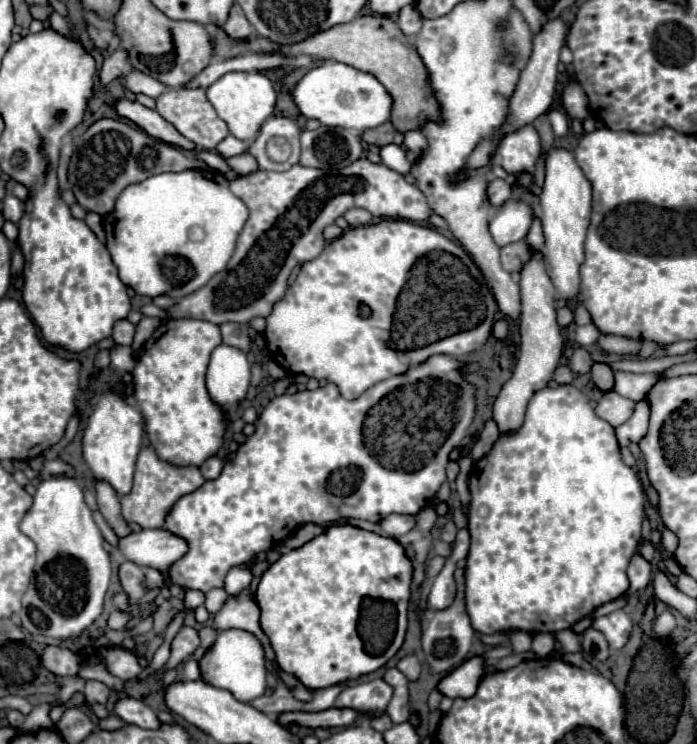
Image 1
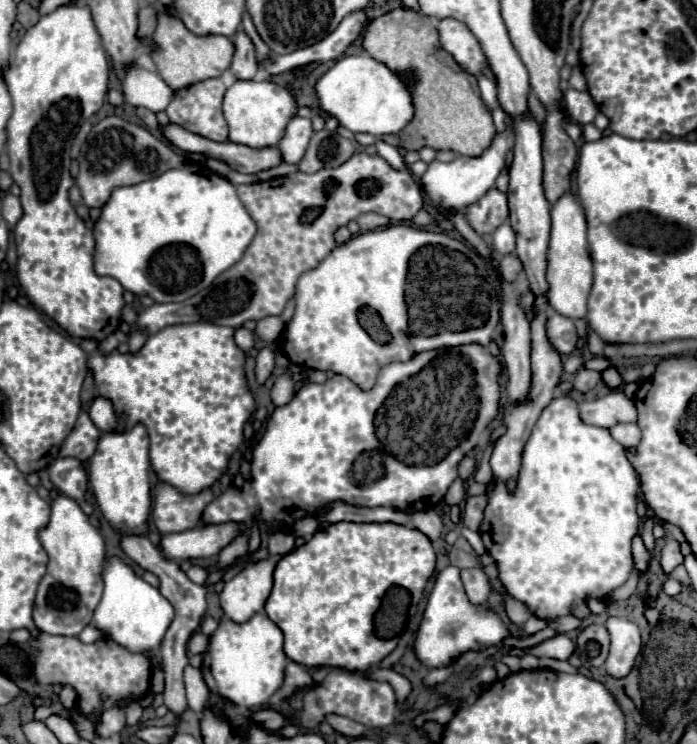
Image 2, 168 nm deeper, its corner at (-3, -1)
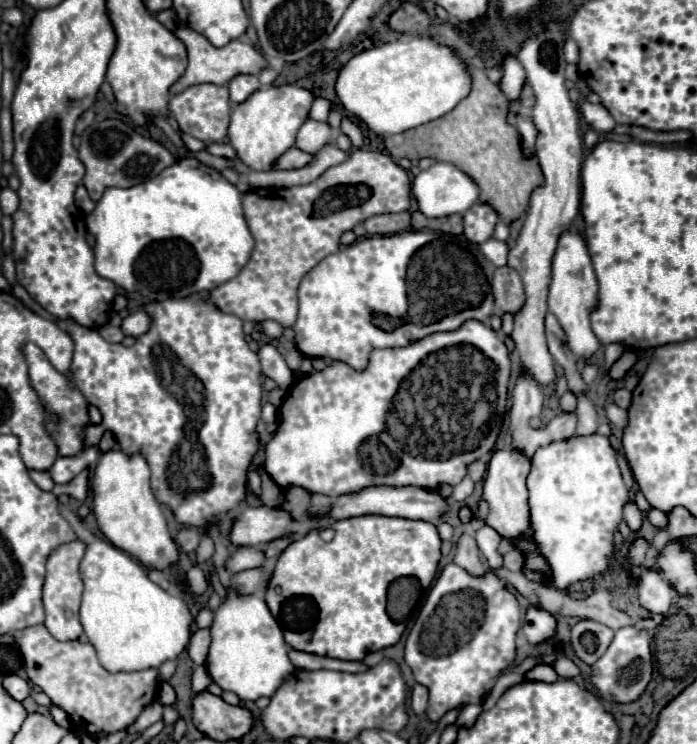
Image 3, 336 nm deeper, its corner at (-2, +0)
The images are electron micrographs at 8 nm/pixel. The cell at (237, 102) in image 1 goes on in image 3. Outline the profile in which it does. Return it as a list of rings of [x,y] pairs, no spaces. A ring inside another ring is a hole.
[[[270,85],[254,91],[246,101],[234,103],[230,109],[228,137],[238,159],[256,171],[268,171],[272,163],[290,147],[294,147],[298,127],[308,119],[312,93],[294,85]]]

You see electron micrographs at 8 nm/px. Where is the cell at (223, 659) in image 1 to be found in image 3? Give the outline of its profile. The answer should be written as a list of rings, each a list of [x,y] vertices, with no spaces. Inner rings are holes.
[[[212,525],[208,533],[214,541],[215,553],[212,561],[219,575],[220,582],[227,590],[226,601],[214,613],[212,645],[206,659],[208,675],[224,691],[236,693],[242,701],[256,701],[260,697],[272,697],[276,689],[294,673],[294,665],[288,659],[288,645],[282,637],[282,629],[272,617],[266,601],[260,595],[236,595],[232,587],[232,575],[225,570],[224,563],[228,557],[228,542],[219,527]]]

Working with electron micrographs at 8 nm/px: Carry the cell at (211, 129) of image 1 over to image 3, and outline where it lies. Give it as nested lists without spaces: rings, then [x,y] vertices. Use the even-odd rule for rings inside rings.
[[[212,83],[192,85],[192,87],[184,89],[182,93],[174,95],[168,103],[168,109],[184,133],[188,133],[204,143],[216,143],[226,137],[228,117],[230,117],[230,93],[228,93],[226,85],[212,85]]]

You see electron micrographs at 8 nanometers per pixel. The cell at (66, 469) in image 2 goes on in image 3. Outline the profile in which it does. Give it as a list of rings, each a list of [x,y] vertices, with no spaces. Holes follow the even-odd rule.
[[[82,453],[72,455],[72,457],[58,457],[58,459],[54,461],[52,469],[50,469],[50,475],[52,475],[54,483],[64,485],[64,483],[72,481],[78,473],[82,473],[86,467],[88,467],[88,463],[86,463],[86,459],[82,457]]]

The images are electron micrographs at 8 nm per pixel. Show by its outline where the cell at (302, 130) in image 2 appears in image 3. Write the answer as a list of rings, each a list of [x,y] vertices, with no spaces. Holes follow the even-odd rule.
[[[306,119],[304,125],[298,129],[296,147],[300,151],[314,155],[318,149],[322,149],[330,141],[330,137],[332,137],[332,129],[330,129],[328,123]]]

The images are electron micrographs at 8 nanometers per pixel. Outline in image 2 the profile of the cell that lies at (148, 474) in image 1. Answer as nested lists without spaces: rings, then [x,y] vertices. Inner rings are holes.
[[[159,484],[153,498],[153,524],[163,534],[185,532],[201,524],[205,506],[213,500],[211,490],[203,490],[197,496],[185,496],[169,484]]]

